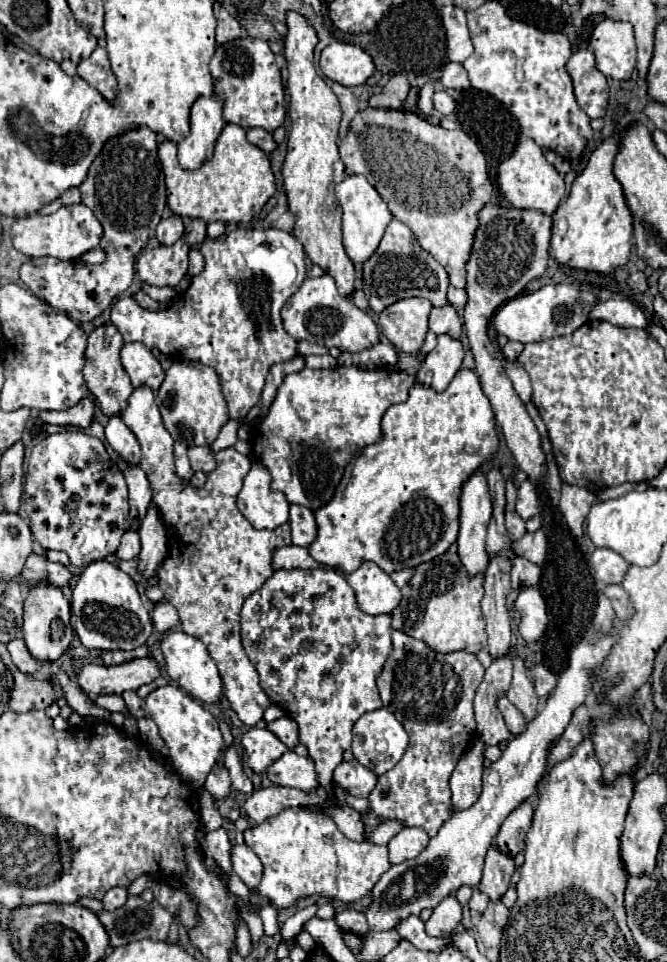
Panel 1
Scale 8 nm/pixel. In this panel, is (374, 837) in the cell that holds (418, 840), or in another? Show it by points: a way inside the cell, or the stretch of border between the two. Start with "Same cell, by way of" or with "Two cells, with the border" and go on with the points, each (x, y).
Two cells, with the border (388, 846), (390, 839), (392, 839), (394, 835), (397, 835), (405, 826)

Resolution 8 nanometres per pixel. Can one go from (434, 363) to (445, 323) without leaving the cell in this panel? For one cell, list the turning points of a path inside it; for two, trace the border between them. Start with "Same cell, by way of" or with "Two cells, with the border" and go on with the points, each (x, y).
Two cells, with the border (437, 336), (449, 335), (450, 337), (460, 340)

